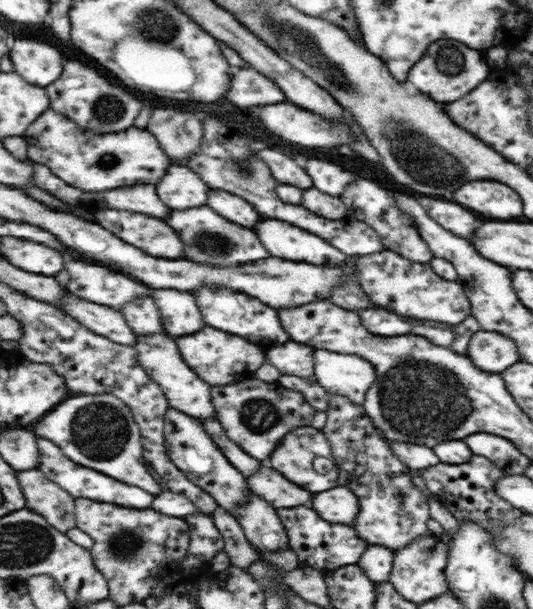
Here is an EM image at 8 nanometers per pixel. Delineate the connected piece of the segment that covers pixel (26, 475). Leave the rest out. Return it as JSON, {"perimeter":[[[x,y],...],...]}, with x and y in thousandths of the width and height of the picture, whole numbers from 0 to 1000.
{"perimeter":[[[58,770],[39,775],[39,795],[47,795],[47,813],[54,818],[53,836],[77,842],[118,875],[144,864],[137,818],[84,773]]]}

